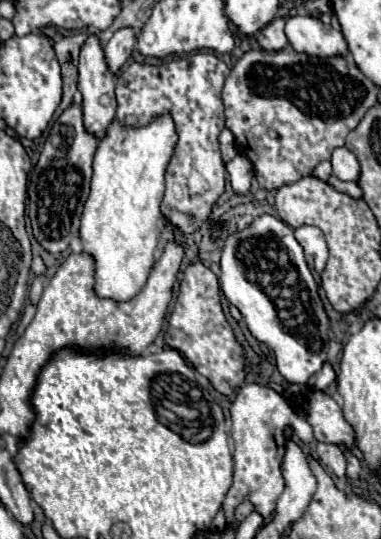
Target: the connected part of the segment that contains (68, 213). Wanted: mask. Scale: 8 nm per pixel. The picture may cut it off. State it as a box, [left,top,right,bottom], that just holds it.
[27,105,97,255]

